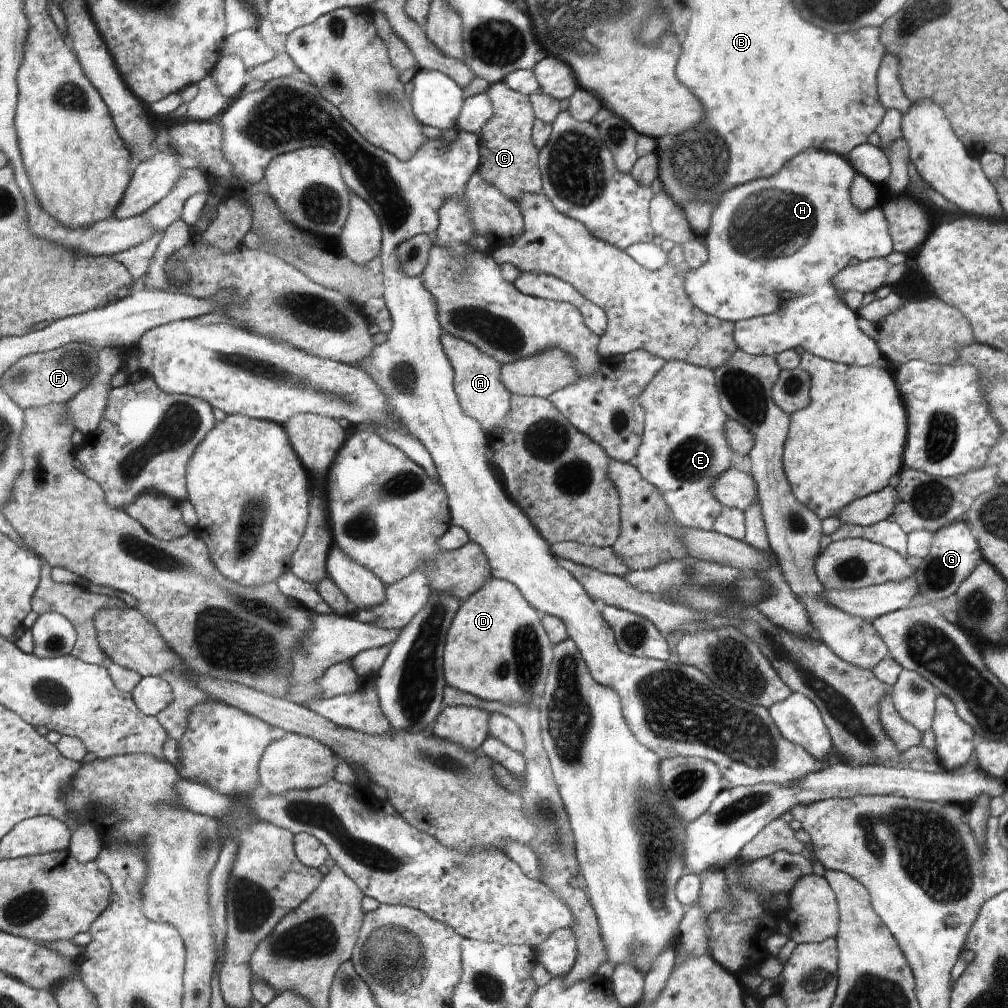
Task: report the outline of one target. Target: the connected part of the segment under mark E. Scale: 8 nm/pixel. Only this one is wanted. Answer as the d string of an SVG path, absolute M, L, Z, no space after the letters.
M666 361L663 367L640 398L645 408L646 427L638 454L631 463L659 489L678 524L712 531L715 520L724 510L723 504L713 493L714 483L719 475L732 468L732 456L735 452L727 436L730 418L721 404L715 371L684 361Z

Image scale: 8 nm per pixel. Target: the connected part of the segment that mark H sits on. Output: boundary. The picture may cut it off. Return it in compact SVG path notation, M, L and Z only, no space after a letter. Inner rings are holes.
M820 149L804 150L800 152L800 156L792 158L792 164L788 164L788 168L780 170L776 176L768 178L760 178L760 180L752 180L748 184L742 184L740 188L732 188L728 192L724 192L724 196L718 202L718 208L714 208L711 216L710 228L704 238L707 246L708 260L704 265L688 270L685 279L685 291L689 294L693 304L696 304L701 311L707 315L718 317L720 320L732 321L735 324L734 339L739 349L752 355L770 355L778 357L781 352L794 348L804 348L805 351L814 354L814 356L824 357L825 359L841 362L847 365L865 366L883 366L885 363L884 356L876 346L875 340L868 337L859 327L857 312L842 303L837 298L835 288L835 277L848 267L848 262L852 258L856 260L867 261L868 259L886 257L893 252L893 240L889 231L889 222L886 220L884 211L881 209L881 203L868 208L868 210L860 210L854 206L850 196L850 185L856 174L855 167L843 156L833 152ZM784 292L792 292L792 294L802 294L796 296L794 300L784 298Z

